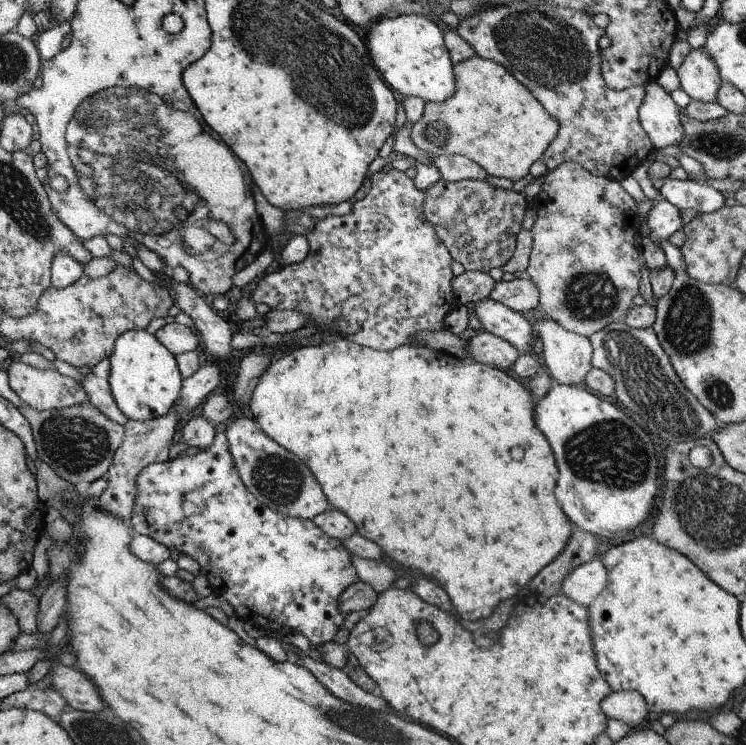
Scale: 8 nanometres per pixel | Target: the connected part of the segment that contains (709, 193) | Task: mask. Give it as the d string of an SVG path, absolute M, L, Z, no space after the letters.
M668 179L660 187L660 194L676 208L688 208L698 214L712 214L730 202L723 194L709 186L700 186L693 180Z

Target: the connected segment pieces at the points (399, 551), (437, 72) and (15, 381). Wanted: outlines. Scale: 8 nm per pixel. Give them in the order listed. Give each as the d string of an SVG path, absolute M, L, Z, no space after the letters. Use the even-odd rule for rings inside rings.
M346 337L330 338L318 346L292 349L257 378L249 406L253 419L272 440L298 456L312 472L326 495L330 507L343 512L358 528L358 532L376 542L388 556L408 570L434 578L446 592L458 615L464 620L488 618L494 608L506 598L514 596L538 574L566 546L572 534L571 520L556 504L554 488L558 468L550 444L544 440L534 424L536 399L521 379L512 373L460 358L418 344L403 344L391 351L381 351L359 345ZM516 446L522 456L516 462Z
M419 14L382 18L366 30L366 51L381 78L402 96L419 97L428 102L444 102L456 92L454 62L436 22Z
M14 359L11 364L7 366L6 372L9 378L10 388L16 392L22 402L29 404L36 410L60 410L88 401L87 394L84 392L84 387L81 383L71 377L60 374L54 367L54 364L51 364L49 369L40 370Z

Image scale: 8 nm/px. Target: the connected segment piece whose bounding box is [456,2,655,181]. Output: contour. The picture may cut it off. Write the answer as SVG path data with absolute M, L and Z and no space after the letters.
M508 2L500 6L486 6L480 12L466 16L459 22L456 32L476 50L476 55L504 66L560 124L556 138L542 155L547 172L553 171L564 162L574 162L588 170L592 176L621 181L655 152L652 141L639 121L646 86L632 86L616 91L606 84L600 66L605 30L597 26L591 16L546 2L519 2L512 5Z

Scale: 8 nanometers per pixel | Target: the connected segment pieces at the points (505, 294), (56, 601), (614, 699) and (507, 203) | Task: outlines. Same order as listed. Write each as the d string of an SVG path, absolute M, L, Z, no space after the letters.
M528 277L495 282L490 297L519 313L539 307L538 287Z
M52 584L41 596L36 619L36 631L40 634L50 634L58 626L58 620L64 612L64 606L66 606L66 594L64 592L66 590L62 588L62 584Z
M612 691L600 706L608 718L623 720L632 729L648 724L652 717L644 697L636 691Z
M441 178L425 193L422 204L425 220L432 224L440 242L464 270L489 273L512 258L526 209L532 205L522 192L496 187L484 180L450 182Z

